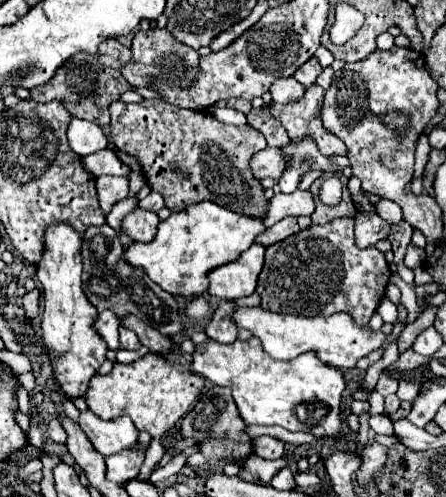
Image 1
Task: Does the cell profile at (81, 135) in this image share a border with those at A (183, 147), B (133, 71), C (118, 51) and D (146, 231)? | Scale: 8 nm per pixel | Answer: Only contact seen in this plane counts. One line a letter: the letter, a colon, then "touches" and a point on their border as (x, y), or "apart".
A: touches (108, 138)
B: apart
C: touches (91, 122)
D: apart

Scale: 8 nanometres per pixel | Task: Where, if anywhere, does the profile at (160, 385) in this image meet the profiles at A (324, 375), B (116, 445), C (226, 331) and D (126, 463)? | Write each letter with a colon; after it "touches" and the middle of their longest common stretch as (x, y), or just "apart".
A: touches (197, 374)
B: touches (114, 419)
C: apart
D: touches (141, 464)

